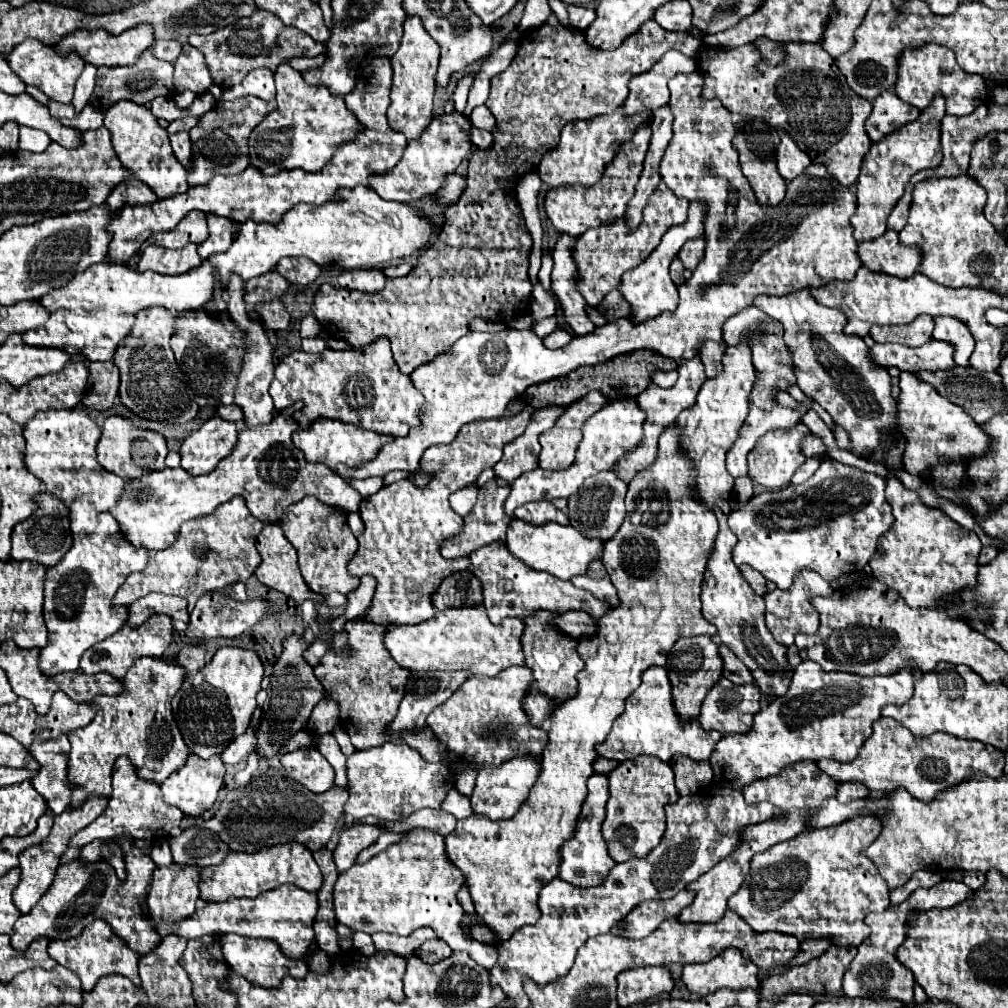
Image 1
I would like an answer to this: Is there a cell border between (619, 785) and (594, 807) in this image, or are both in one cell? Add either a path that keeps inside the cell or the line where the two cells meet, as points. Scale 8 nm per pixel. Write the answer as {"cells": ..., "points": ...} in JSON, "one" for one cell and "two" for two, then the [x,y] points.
{"cells":"two","points":[[607,776],[609,798],[607,798],[605,818],[603,818],[601,830],[608,844],[608,851],[617,863]]}

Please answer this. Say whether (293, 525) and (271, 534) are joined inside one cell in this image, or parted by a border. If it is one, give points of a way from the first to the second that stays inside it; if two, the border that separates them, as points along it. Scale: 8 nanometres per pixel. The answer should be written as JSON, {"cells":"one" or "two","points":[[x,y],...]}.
{"cells":"two","points":[[279,522],[286,539],[296,548],[299,572],[302,574],[306,585],[310,588],[310,591],[324,598]]}

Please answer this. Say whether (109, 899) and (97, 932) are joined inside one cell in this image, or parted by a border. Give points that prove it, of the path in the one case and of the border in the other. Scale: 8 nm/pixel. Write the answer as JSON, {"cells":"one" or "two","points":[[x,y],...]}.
{"cells":"two","points":[[51,940],[77,937],[88,925],[101,919],[110,925],[114,933],[126,942],[127,948],[134,951],[139,958]]}

